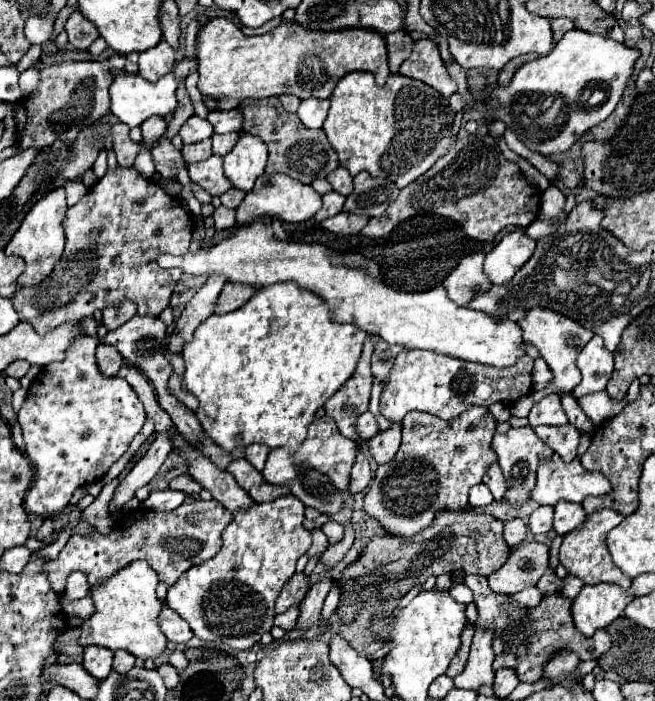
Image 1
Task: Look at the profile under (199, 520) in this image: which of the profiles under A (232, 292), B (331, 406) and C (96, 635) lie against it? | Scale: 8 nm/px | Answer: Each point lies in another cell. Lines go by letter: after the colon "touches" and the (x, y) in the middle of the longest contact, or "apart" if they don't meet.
A: apart
B: apart
C: touches (128, 564)

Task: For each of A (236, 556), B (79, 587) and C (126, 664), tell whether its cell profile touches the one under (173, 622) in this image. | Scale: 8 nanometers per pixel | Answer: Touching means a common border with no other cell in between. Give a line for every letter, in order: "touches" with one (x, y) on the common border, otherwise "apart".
A: touches (180, 616)
B: apart
C: apart

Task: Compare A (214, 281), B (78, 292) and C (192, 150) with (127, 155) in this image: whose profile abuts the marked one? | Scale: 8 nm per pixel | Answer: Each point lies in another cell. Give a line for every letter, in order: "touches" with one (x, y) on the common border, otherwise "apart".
A: apart
B: touches (125, 167)
C: apart

